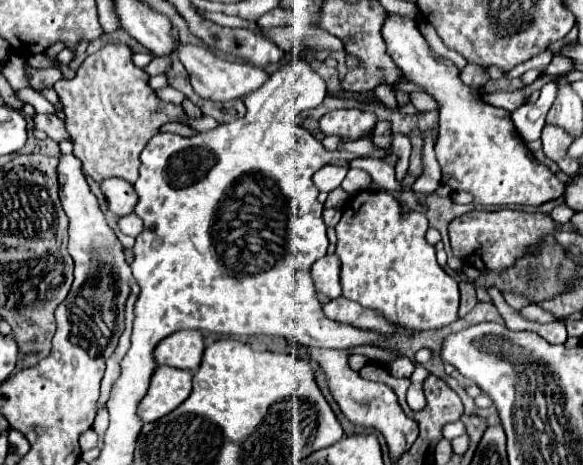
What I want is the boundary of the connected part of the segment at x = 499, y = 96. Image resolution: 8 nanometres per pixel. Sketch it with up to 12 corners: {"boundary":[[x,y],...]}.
{"boundary":[[556,76],[539,77],[532,84],[513,92],[484,94],[481,100],[512,112],[526,97]]}

